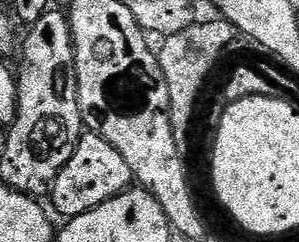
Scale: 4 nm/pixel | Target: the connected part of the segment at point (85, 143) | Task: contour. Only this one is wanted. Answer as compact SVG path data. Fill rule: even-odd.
M86 133L78 140L72 157L68 157L68 165L60 169L48 192L49 206L54 206L55 216L63 215L69 221L96 209L104 201L131 190L135 182L132 170L124 158L100 134Z

